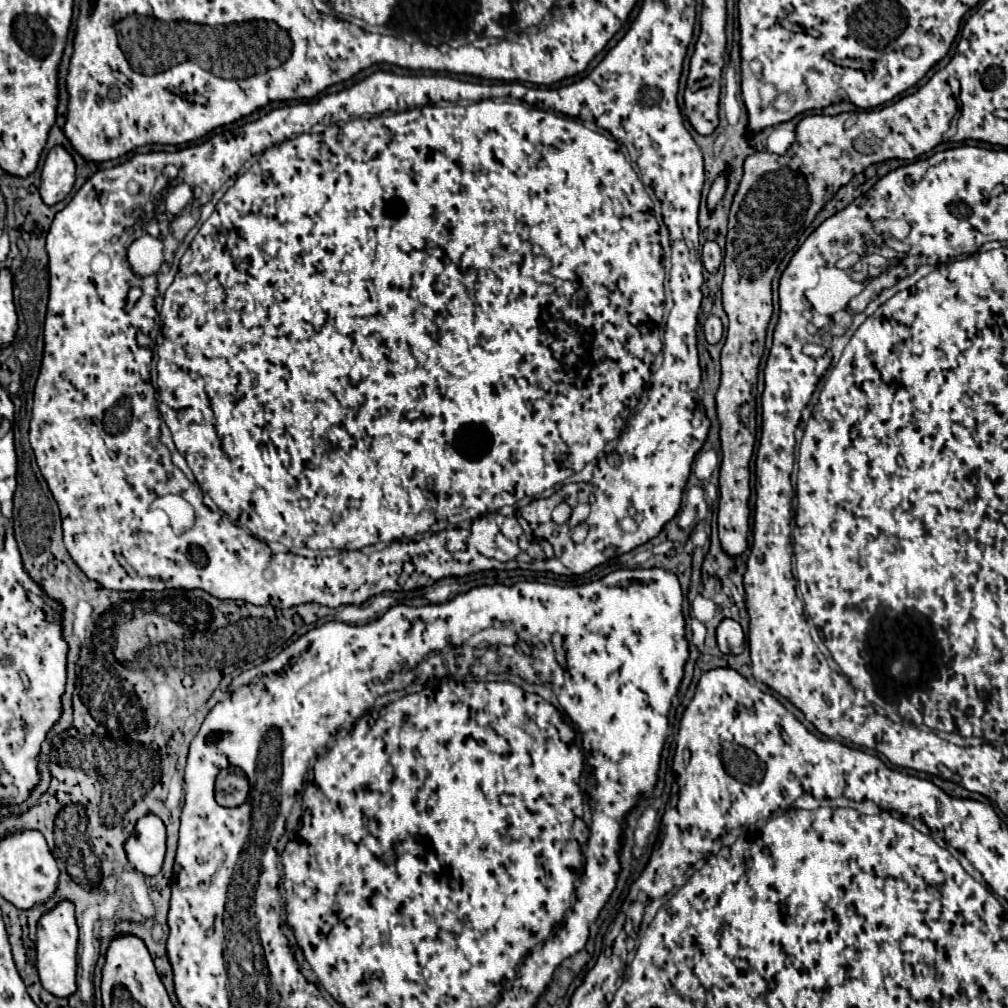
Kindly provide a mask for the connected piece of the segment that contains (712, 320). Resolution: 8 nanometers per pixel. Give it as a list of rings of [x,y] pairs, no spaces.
[[[710,315],[704,323],[704,335],[708,343],[718,343],[722,339],[722,321],[714,315]]]

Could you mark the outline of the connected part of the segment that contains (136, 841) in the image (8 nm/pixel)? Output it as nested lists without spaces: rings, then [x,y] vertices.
[[[146,815],[136,823],[134,835],[126,841],[128,861],[144,875],[156,875],[166,855],[166,825],[156,815]]]

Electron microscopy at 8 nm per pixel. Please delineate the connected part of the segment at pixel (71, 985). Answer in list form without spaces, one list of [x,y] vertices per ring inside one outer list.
[[[62,901],[40,919],[36,937],[36,967],[40,973],[40,983],[46,991],[50,991],[56,997],[70,997],[76,991],[76,951],[78,927],[74,917],[74,905],[70,901]]]

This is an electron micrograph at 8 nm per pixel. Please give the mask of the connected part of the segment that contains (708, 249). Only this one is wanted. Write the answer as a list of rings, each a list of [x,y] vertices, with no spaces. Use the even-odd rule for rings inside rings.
[[[706,243],[702,247],[702,263],[704,263],[704,269],[708,273],[716,273],[720,263],[722,263],[722,253],[720,253],[720,247],[716,243]]]

